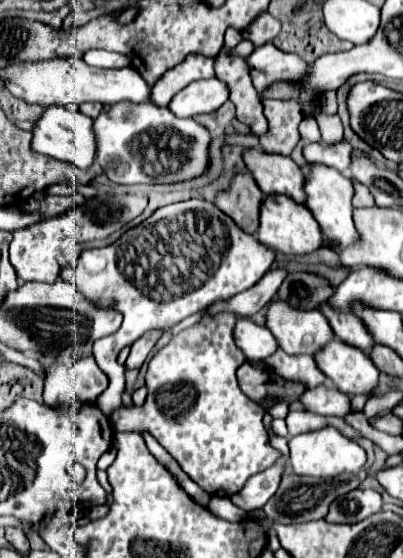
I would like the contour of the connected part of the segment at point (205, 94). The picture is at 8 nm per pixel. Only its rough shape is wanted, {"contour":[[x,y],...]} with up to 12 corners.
{"contour":[[212,77],[194,81],[168,107],[176,117],[216,111],[228,85]]}

